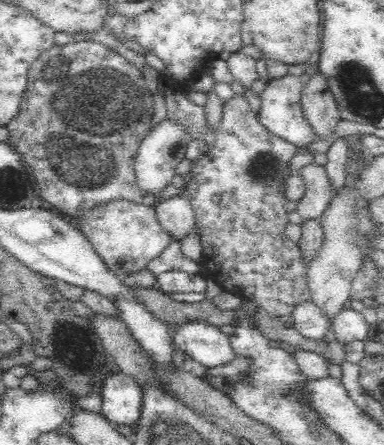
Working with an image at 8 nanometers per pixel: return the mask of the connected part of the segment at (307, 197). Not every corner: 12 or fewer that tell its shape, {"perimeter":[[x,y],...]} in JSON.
{"perimeter":[[325,166],[297,173],[306,186],[297,204],[303,220],[320,219],[333,197]]}

